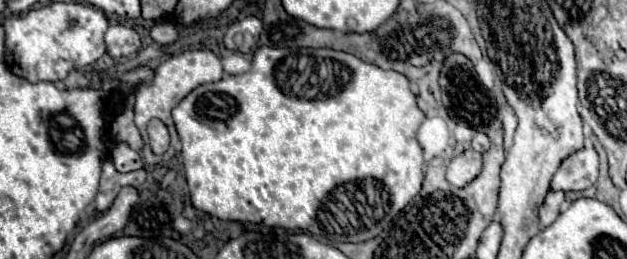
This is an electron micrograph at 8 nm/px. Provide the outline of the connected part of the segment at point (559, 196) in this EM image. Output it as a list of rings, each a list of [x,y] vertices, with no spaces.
[[[548,192],[544,204],[540,206],[540,224],[544,228],[550,226],[558,218],[562,202],[564,202],[564,194],[562,192]]]

